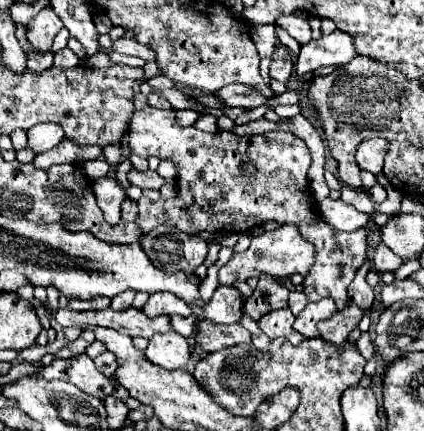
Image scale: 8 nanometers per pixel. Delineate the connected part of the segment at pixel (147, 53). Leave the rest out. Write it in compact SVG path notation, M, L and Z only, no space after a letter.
M128 35L114 39L112 41L112 49L118 51L118 53L124 53L124 55L136 55L136 57L140 57L144 61L154 59L154 55L152 55L152 51L148 47L136 43L136 39L134 37L128 37Z

